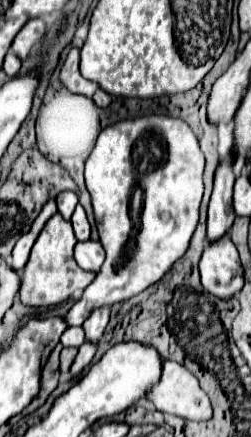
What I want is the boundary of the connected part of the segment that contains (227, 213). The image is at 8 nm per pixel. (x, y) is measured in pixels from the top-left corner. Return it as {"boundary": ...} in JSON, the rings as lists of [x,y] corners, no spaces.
{"boundary":[[[229,155],[215,173],[215,187],[213,187],[213,195],[209,201],[209,215],[207,215],[209,241],[217,241],[223,235],[227,235],[235,221],[233,183],[235,183],[235,175],[233,175],[233,163]]]}

